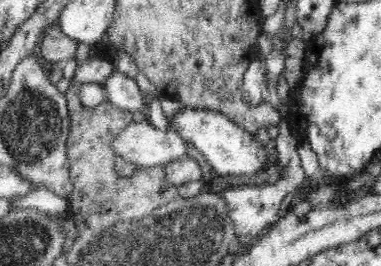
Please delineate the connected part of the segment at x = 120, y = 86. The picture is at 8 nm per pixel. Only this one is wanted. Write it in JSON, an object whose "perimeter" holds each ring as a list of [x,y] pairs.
{"perimeter":[[[114,72],[102,85],[105,88],[106,100],[109,100],[112,106],[129,111],[142,108],[144,92],[140,90],[134,78],[125,73]]]}

